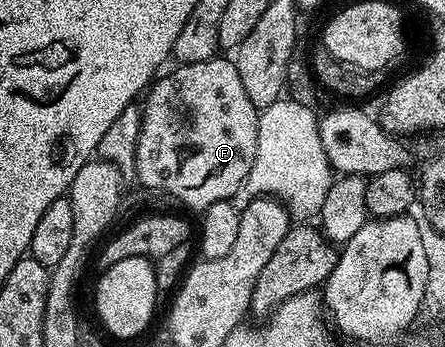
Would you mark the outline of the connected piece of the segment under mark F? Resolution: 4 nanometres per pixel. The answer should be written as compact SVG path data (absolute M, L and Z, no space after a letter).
M216 55L207 61L179 64L175 73L159 76L149 86L142 109L142 130L136 147L134 177L146 189L159 189L179 197L190 209L201 211L212 207L212 203L229 201L237 195L256 159L258 142L259 110L244 92L240 83L240 71L236 71L233 60Z

